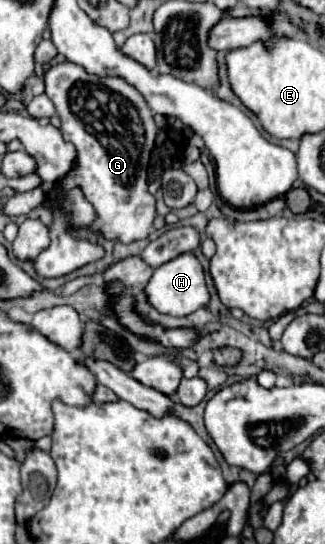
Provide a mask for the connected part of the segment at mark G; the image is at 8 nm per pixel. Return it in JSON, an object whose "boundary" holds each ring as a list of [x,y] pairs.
{"boundary":[[[67,60],[45,68],[41,80],[61,118],[63,140],[77,148],[73,168],[57,180],[55,208],[67,210],[67,192],[81,188],[97,214],[89,230],[121,244],[147,238],[155,218],[155,196],[147,190],[147,164],[157,126],[145,98],[121,76],[95,76]]]}

